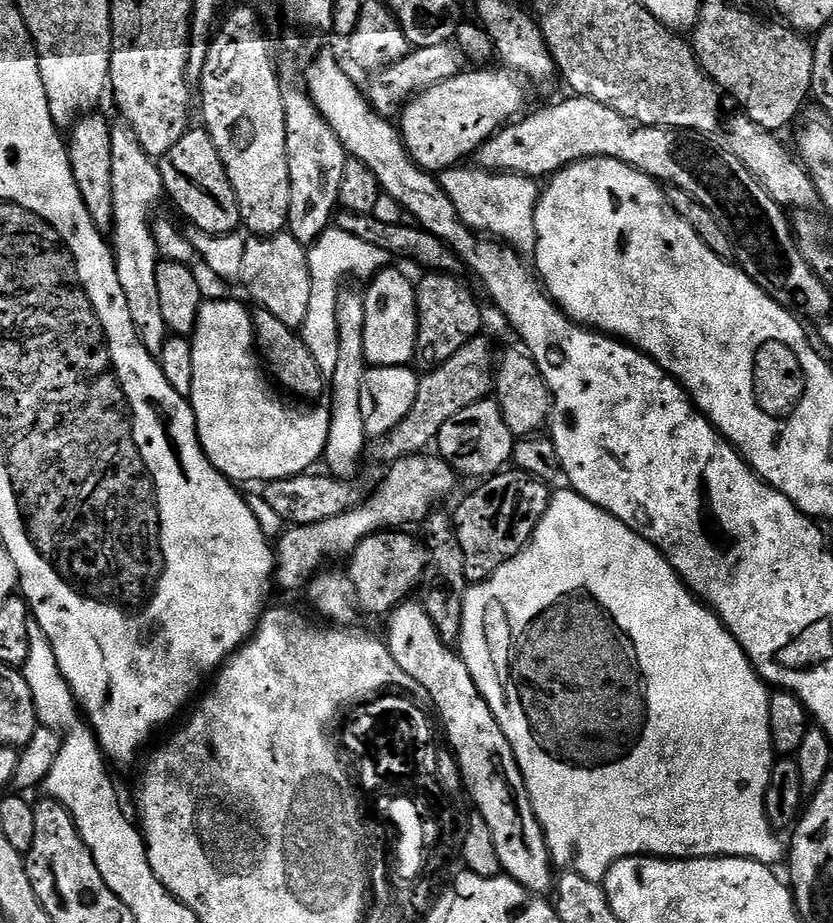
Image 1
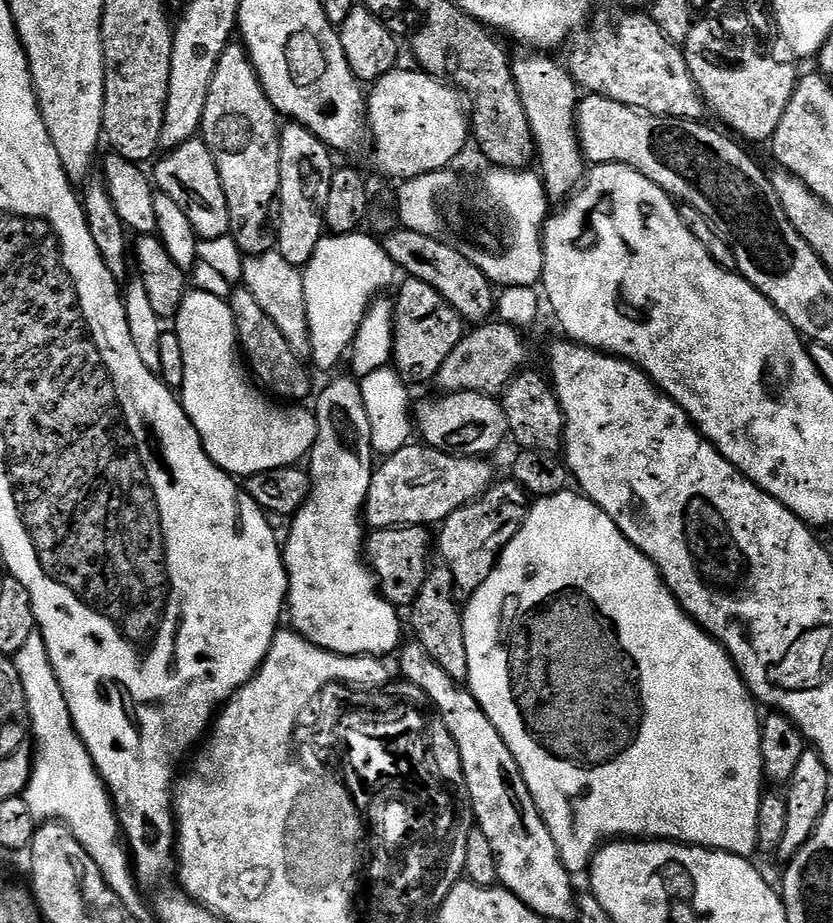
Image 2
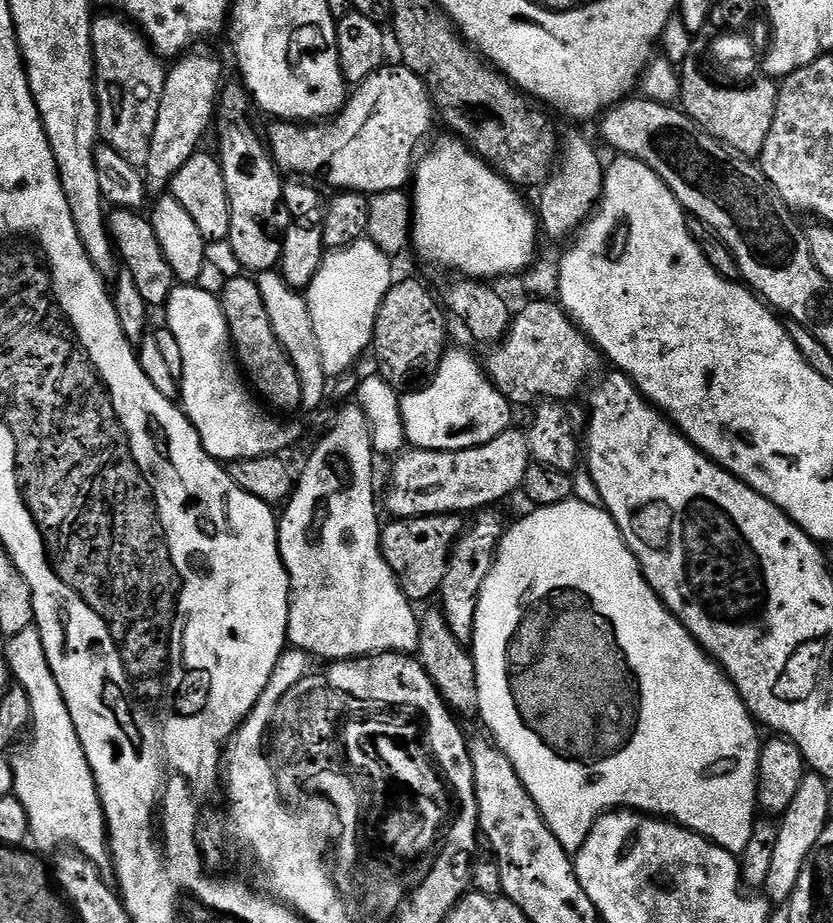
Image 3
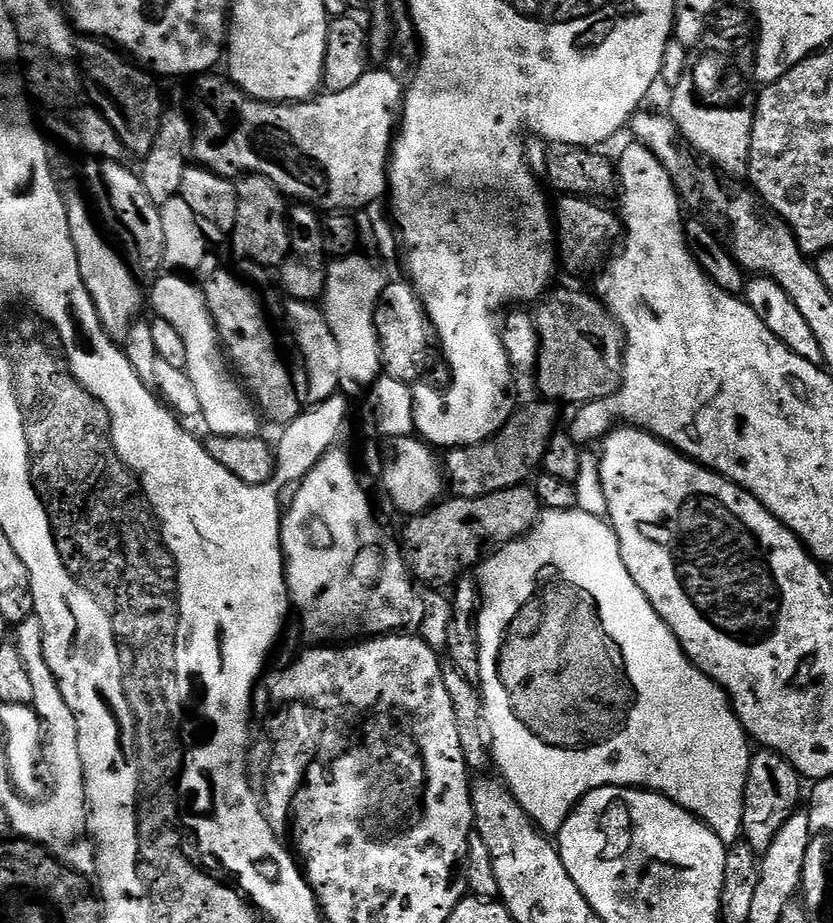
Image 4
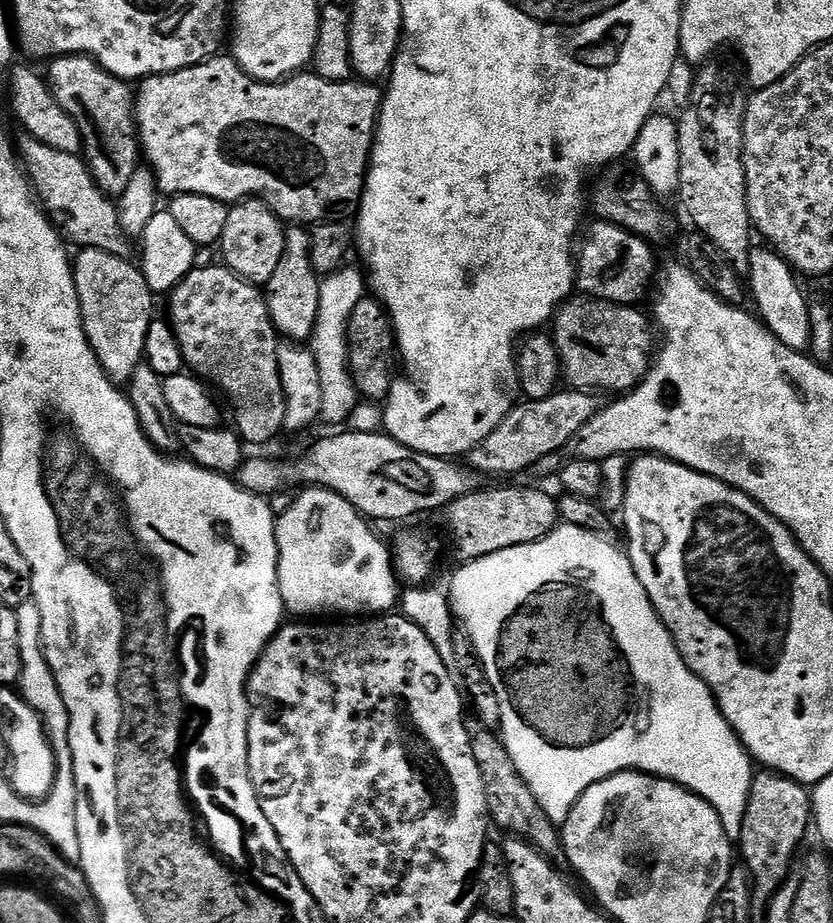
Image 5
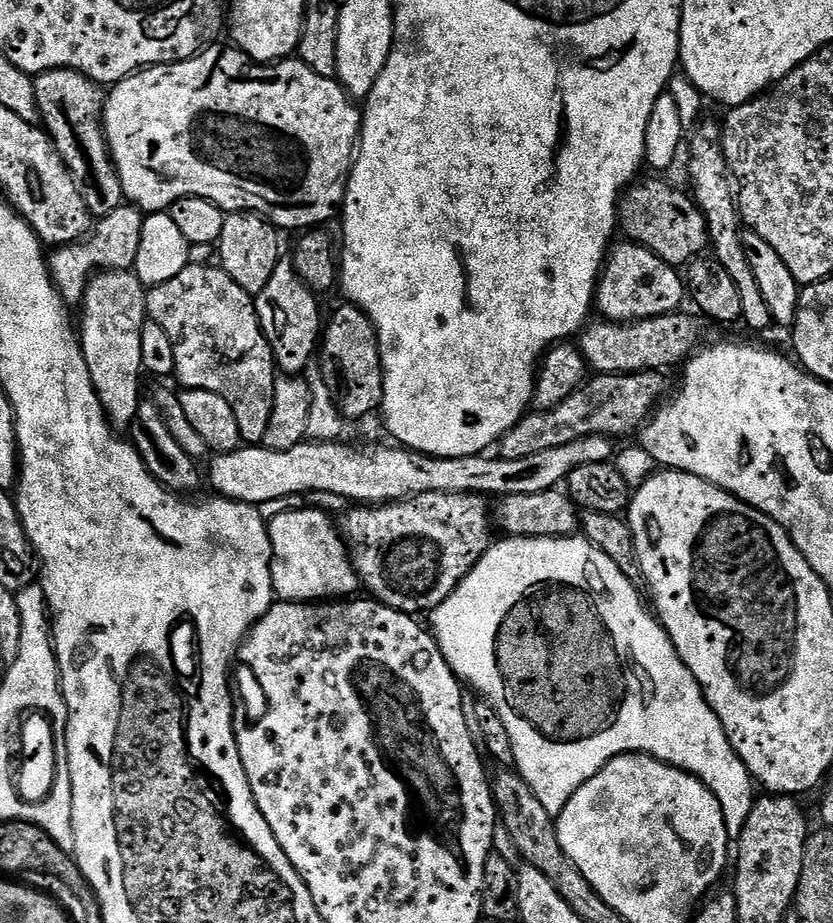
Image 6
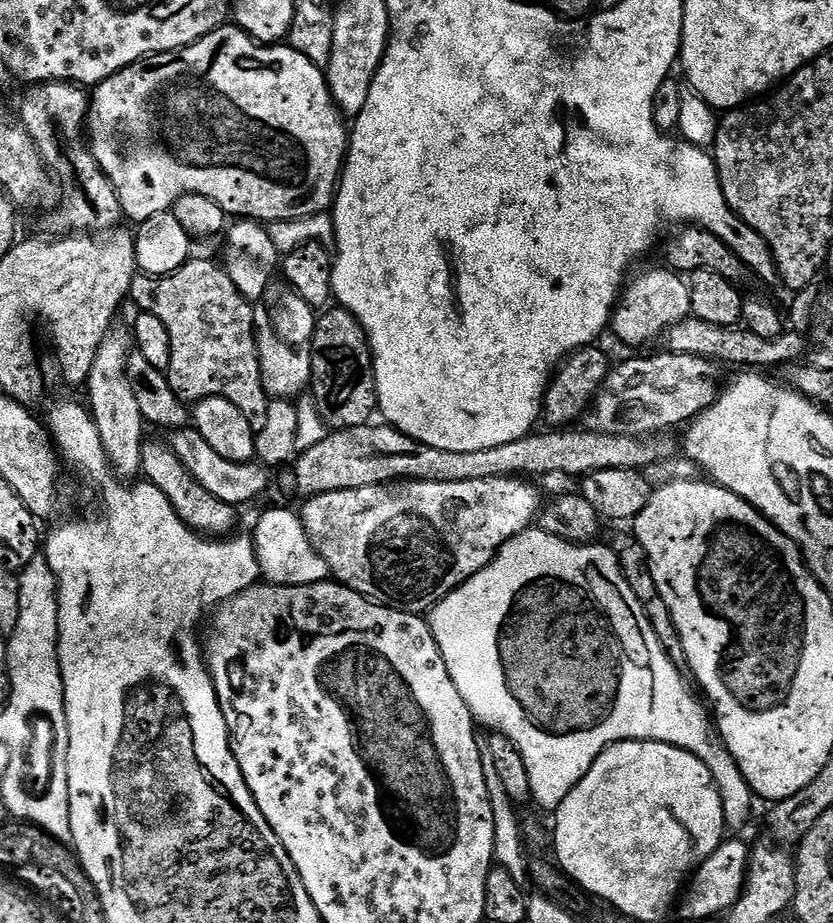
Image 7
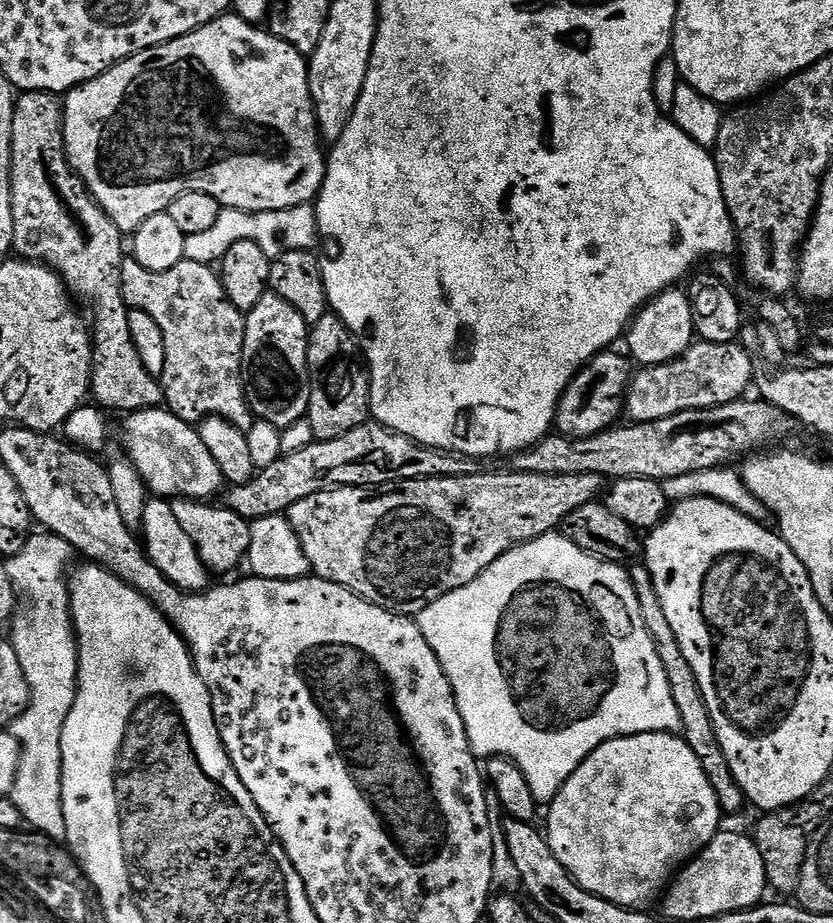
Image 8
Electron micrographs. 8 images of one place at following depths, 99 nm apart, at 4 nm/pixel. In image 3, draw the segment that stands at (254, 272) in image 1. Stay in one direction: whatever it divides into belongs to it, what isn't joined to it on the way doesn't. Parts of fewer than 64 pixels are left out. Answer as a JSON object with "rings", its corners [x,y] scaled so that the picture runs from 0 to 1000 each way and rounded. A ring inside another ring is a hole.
{"rings":[[[335,294],[313,295],[306,300],[310,314],[315,314],[315,327],[319,327],[319,340],[324,340],[324,353],[329,353],[329,362],[340,375],[341,382],[353,392],[353,401],[358,405],[358,414],[363,418],[361,439],[367,443],[379,442],[395,428],[396,407],[389,403],[387,382],[382,379],[379,365],[379,348],[372,345],[370,326],[357,313],[348,311]]]}

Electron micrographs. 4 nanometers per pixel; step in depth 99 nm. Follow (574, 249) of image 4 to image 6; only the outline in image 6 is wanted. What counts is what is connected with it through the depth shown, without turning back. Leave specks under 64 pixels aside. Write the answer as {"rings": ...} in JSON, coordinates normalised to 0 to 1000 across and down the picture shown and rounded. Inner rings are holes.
{"rings":[[[736,263],[730,270],[720,301],[715,304],[714,337],[721,338],[726,348],[739,351],[810,339],[818,333],[815,329],[824,325],[822,300],[772,265],[748,263]]]}

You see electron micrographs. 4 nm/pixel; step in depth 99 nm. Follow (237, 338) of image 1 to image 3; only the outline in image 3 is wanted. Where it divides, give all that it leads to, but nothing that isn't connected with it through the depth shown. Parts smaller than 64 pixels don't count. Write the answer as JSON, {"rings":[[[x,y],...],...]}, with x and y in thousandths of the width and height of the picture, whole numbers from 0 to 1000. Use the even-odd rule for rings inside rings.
{"rings":[[[241,310],[211,311],[199,322],[199,354],[214,366],[218,378],[214,429],[226,456],[238,466],[242,483],[265,501],[340,491],[340,485],[348,484],[359,475],[360,464],[355,459],[340,459],[330,455],[336,453],[316,446],[313,434],[295,415],[281,385],[279,365],[274,362],[274,350],[261,317],[248,316]]]}

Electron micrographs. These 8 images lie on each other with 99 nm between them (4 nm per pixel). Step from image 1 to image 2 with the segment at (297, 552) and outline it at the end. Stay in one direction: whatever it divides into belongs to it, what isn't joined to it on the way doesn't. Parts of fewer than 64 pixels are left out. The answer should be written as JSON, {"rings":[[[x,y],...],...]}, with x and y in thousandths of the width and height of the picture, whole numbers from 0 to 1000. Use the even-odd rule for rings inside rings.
{"rings":[[[491,479],[472,494],[460,495],[448,510],[436,562],[447,574],[532,569],[545,553],[573,542],[585,529],[591,528],[593,517],[586,501],[570,494],[529,490],[508,479]]]}

